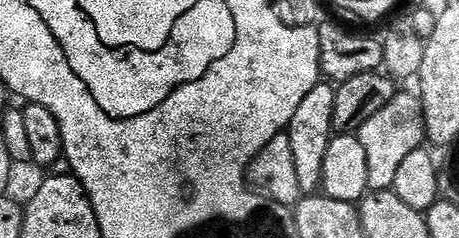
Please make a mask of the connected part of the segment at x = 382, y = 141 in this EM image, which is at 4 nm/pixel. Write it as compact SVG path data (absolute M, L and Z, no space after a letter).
M400 91L385 106L385 110L377 110L373 118L369 118L357 129L357 135L361 146L365 146L365 159L369 165L369 189L372 192L392 191L397 182L397 170L401 162L405 162L408 154L413 150L424 147L425 118L423 117L423 104L418 95Z

